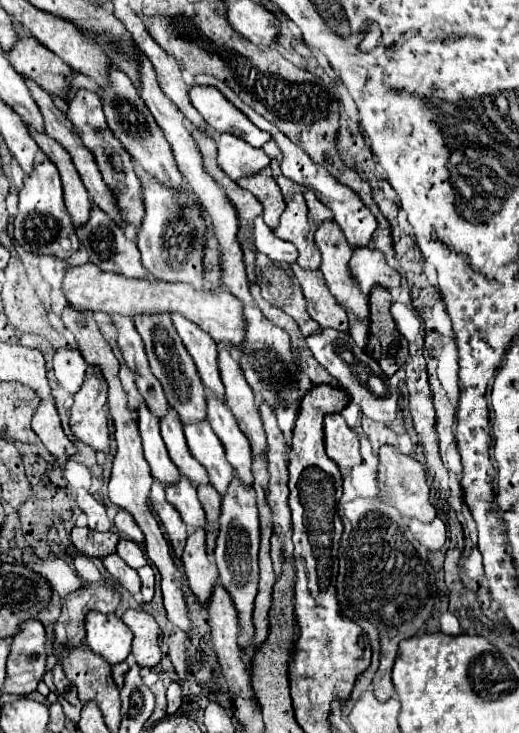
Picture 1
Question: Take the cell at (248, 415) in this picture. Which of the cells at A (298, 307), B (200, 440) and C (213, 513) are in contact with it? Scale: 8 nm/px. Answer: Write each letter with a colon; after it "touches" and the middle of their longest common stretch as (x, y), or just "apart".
A: apart
B: apart
C: apart

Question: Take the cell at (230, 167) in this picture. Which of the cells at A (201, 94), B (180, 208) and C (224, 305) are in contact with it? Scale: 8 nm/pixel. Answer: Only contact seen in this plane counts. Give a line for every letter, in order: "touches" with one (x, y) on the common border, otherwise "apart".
A: touches (240, 139)
B: apart
C: apart

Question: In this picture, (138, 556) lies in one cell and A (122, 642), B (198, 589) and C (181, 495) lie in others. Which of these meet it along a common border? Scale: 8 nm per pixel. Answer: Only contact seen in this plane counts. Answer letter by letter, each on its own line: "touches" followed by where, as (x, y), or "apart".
A: apart
B: apart
C: apart

